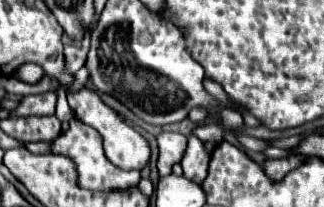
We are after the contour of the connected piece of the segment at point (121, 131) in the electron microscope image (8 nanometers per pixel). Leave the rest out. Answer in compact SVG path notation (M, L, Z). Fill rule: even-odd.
M82 88L82 92L78 92L78 94L68 94L68 102L80 122L84 122L100 132L100 136L104 140L104 152L114 166L118 166L122 170L142 170L148 164L148 160L150 160L148 142L136 130L126 126L126 122L112 108L108 108L94 90Z

